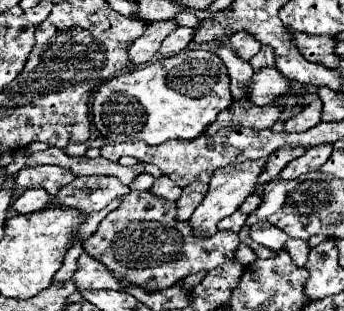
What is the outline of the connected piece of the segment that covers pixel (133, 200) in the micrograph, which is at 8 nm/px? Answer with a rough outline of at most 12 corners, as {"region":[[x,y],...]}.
{"region":[[130,191],[84,251],[146,291],[214,269],[238,233],[192,239],[176,203]]}

